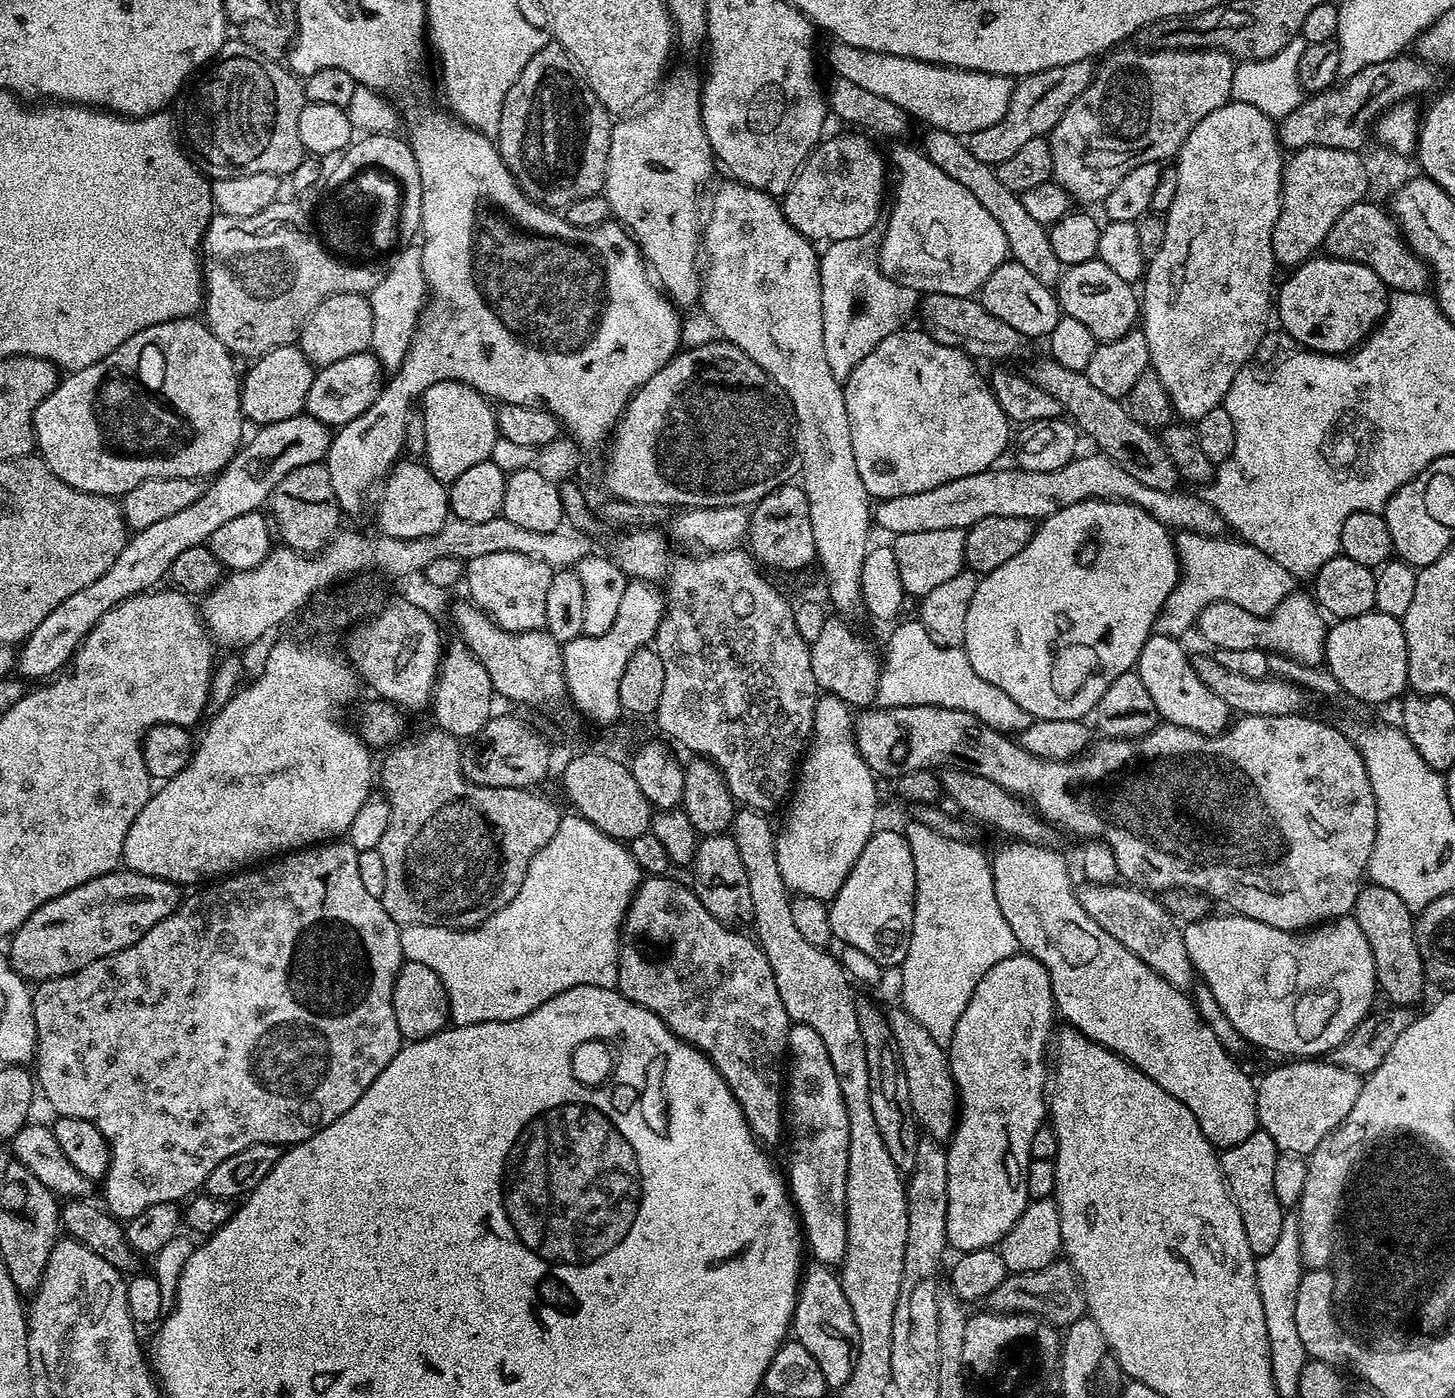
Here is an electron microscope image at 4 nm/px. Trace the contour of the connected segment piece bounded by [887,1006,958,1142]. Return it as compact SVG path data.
M896 1006L893 1012L887 1013L890 1022L890 1030L894 1030L894 1042L898 1042L898 1054L904 1063L906 1070L906 1086L910 1086L910 1102L912 1103L912 1112L916 1115L916 1123L927 1135L933 1136L935 1140L944 1142L956 1131L956 1122L958 1119L958 1093L956 1083L948 1069L948 1054L945 1045L934 1042L930 1038L930 1030L922 1026L922 1022L917 1022L903 1007Z

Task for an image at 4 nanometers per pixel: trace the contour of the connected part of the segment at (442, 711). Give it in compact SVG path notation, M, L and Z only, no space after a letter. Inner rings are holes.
M455 642L443 649L440 667L436 673L436 687L432 690L430 713L435 727L457 738L471 738L486 726L486 722L494 715L492 700L494 693L490 674L486 674L486 666L478 662L478 658L462 642Z

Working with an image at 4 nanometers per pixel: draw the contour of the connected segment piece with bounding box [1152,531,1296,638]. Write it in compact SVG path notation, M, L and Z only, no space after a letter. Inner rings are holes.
M1181 531L1175 535L1180 580L1167 596L1162 610L1154 620L1153 635L1184 637L1191 627L1193 629L1199 623L1202 610L1218 601L1228 601L1252 614L1268 616L1295 589L1295 577L1275 562L1274 558L1263 554L1253 544L1226 537Z

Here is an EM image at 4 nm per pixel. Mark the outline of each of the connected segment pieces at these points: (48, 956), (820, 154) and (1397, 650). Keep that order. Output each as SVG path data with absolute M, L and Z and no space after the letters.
M117 870L82 882L58 898L50 898L12 933L6 955L22 979L39 982L65 976L98 962L98 958L134 946L162 918L180 905L182 892L175 884L146 874Z
M829 135L821 139L808 155L806 163L801 166L795 182L782 197L784 216L790 222L790 226L797 228L808 240L860 240L875 226L876 219L880 216L880 207L884 204L884 160L867 135L856 135L860 136Z
M1373 610L1349 620L1336 620L1333 625L1328 628L1328 636L1324 639L1324 656L1326 668L1339 682L1341 693L1349 692L1354 699L1361 700L1364 704L1384 704L1396 695L1399 697L1408 688L1406 634L1403 623L1397 617Z

